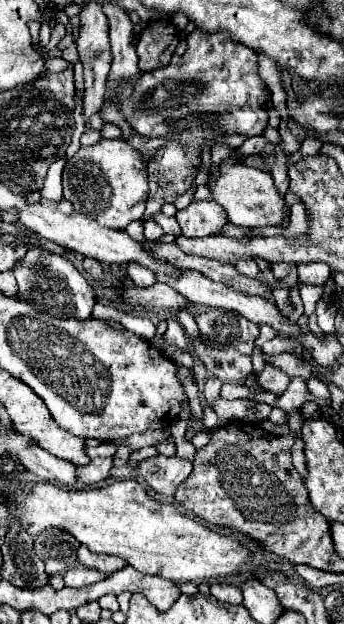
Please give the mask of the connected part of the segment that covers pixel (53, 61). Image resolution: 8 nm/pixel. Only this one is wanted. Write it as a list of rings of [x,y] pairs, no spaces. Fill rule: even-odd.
[[[61,57],[45,58],[44,62],[47,73],[60,72],[64,69],[73,69],[73,66]]]

